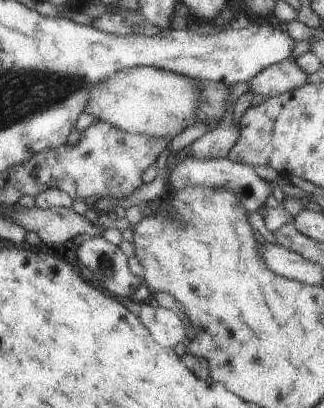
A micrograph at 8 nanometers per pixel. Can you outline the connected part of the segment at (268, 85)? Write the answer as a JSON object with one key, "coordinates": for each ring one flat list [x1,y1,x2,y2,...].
{"coordinates":[[292,59,283,60,277,64,271,64,264,70,253,76,248,83,248,91,263,97,273,97,290,92,292,89,305,84,307,74,298,68]]}

